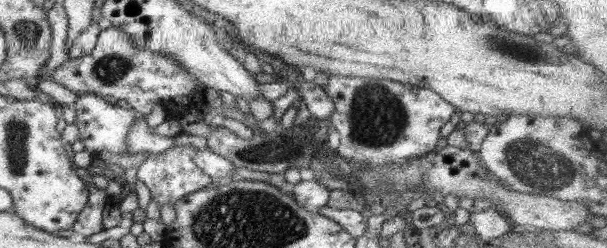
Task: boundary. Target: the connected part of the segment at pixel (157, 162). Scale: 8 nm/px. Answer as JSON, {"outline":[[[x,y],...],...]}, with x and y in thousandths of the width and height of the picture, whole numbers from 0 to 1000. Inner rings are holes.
{"outline":[[[282,589],[275,609],[260,621],[245,621],[236,649],[236,661],[226,681],[224,722],[236,730],[236,738],[247,762],[249,806],[262,819],[262,831],[287,827],[288,815],[306,794],[310,778],[321,778],[328,766],[338,762],[349,738],[349,714],[341,706],[320,645],[323,601],[318,589]]]}

